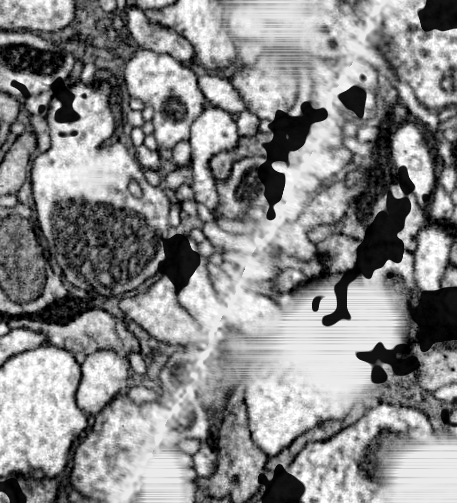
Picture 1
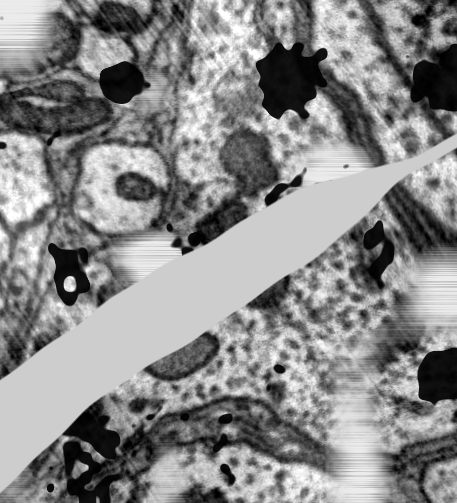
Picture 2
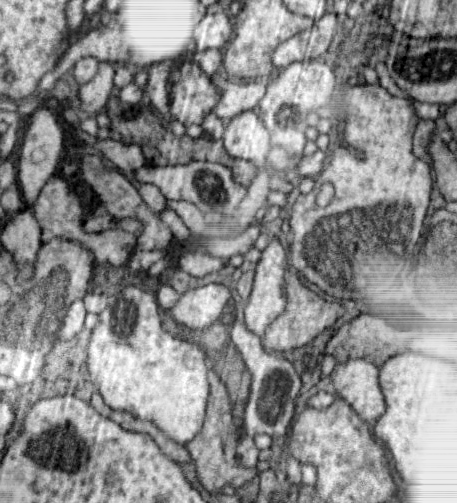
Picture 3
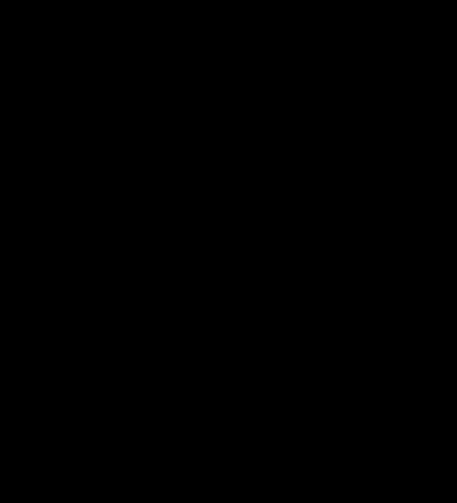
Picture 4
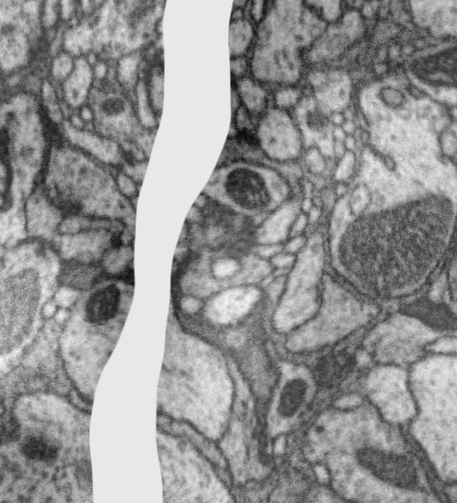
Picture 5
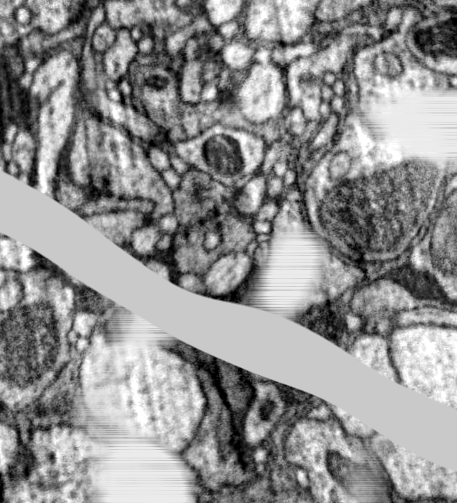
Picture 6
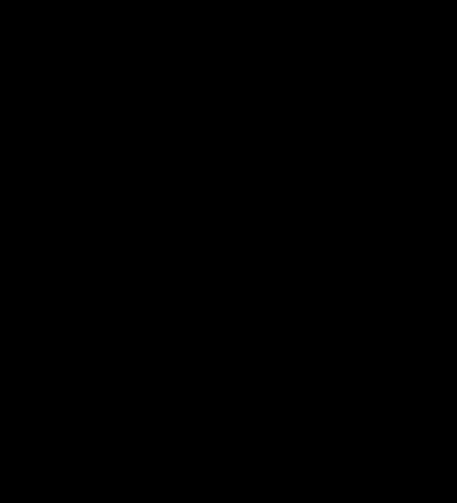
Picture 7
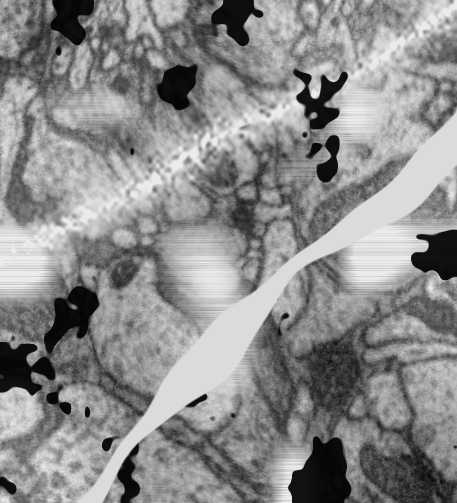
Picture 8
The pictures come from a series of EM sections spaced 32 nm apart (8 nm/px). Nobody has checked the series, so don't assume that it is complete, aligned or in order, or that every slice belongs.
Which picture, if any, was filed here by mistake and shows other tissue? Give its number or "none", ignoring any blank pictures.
2

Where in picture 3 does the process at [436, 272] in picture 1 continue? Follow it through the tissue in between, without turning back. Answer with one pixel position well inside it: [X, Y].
[20, 235]

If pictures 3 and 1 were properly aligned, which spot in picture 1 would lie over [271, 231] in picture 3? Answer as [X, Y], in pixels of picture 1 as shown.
[189, 223]

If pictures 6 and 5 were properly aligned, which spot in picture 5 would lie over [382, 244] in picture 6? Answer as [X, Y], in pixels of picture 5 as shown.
[401, 276]

